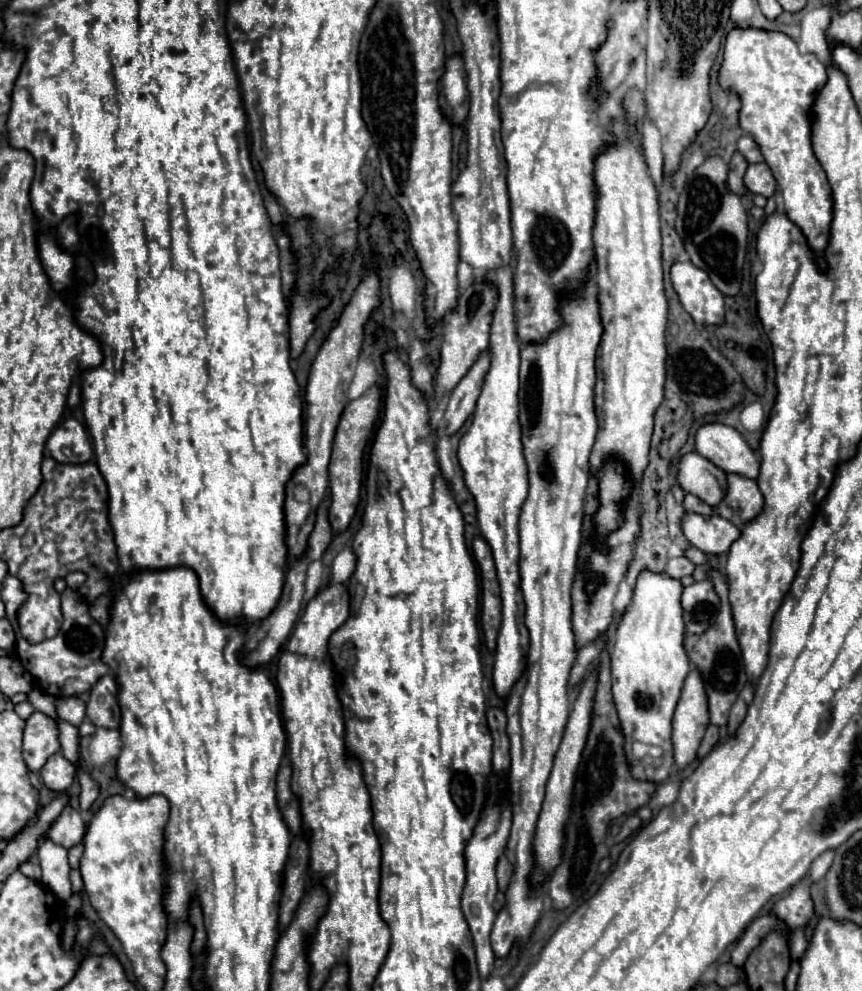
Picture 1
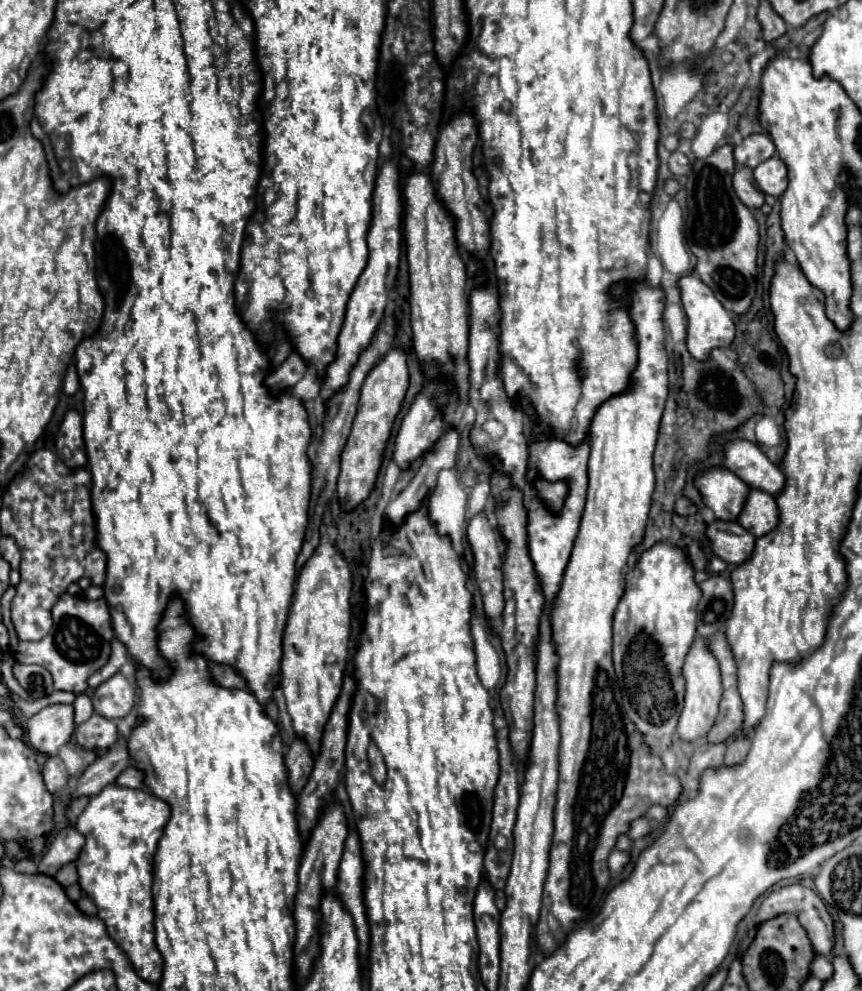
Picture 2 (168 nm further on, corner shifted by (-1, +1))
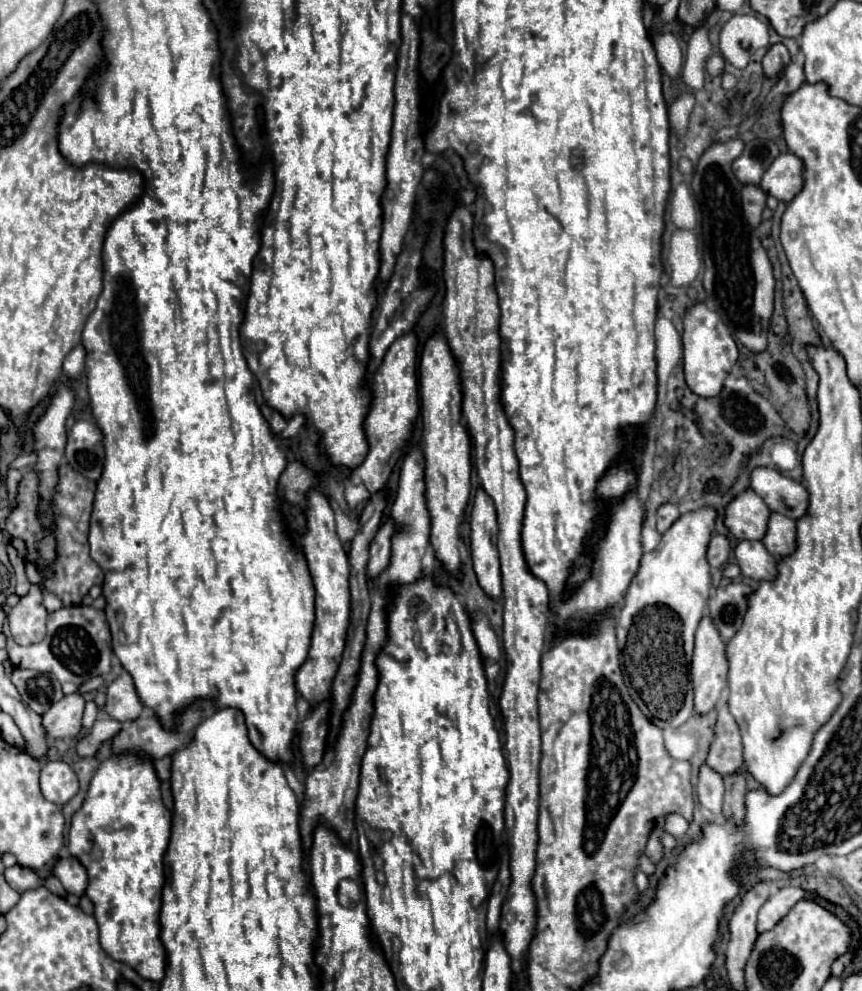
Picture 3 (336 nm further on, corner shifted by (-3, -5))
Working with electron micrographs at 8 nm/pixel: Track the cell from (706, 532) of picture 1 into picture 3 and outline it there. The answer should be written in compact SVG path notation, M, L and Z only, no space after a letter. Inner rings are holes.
M738 541L734 549L736 563L742 571L742 575L762 581L762 579L774 579L774 567L776 557L772 557L762 541Z

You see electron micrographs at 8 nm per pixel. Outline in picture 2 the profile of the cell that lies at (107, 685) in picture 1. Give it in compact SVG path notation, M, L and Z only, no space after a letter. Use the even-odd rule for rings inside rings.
M122 673L112 675L108 681L100 683L94 691L92 703L94 711L100 713L102 717L108 719L122 719L126 717L136 701L136 691L134 685L130 685Z

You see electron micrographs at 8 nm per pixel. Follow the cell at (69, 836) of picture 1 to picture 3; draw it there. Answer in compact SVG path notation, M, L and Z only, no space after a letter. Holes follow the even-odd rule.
M72 855L60 859L56 863L52 875L58 877L62 881L64 889L68 893L74 893L74 895L82 895L86 885L88 885L88 875L86 875L84 865L76 857L72 857Z

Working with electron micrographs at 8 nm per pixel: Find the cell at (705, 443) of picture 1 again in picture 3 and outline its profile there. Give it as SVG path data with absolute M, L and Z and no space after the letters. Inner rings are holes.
M754 467L750 473L750 487L764 499L774 513L790 519L806 515L806 489L802 483L782 475L778 469Z

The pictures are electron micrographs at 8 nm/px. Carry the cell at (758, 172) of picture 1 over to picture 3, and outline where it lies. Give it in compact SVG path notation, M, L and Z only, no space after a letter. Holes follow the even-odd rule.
M792 153L778 155L762 175L760 187L778 201L792 201L802 189L802 161Z

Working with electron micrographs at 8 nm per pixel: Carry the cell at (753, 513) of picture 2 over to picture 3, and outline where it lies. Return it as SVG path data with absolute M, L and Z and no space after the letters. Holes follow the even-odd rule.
M770 513L768 529L766 529L762 543L776 557L788 555L790 551L794 551L794 535L796 535L796 521L794 519L780 515L780 513Z

